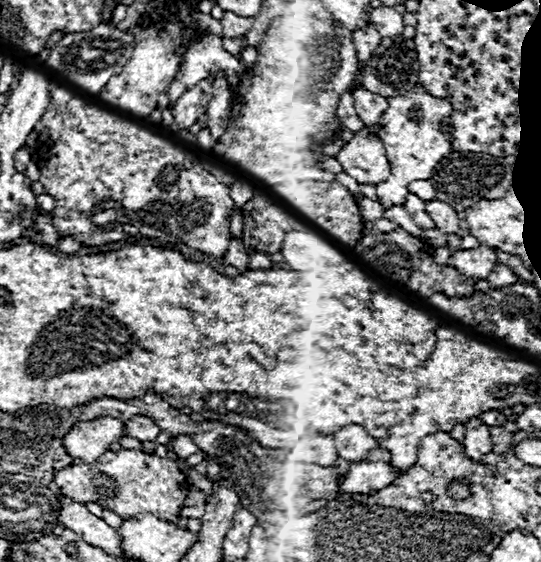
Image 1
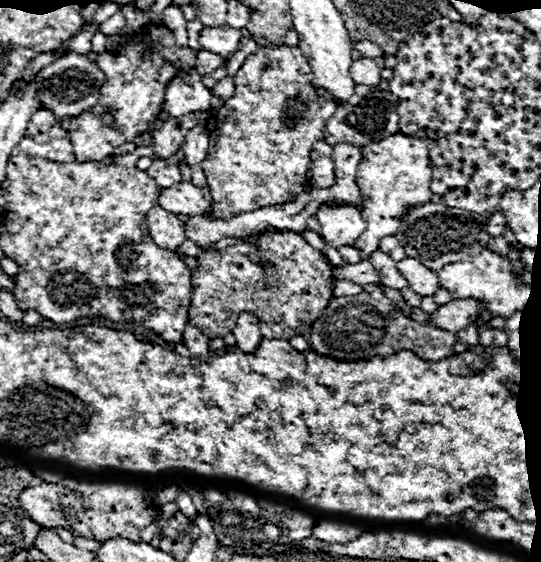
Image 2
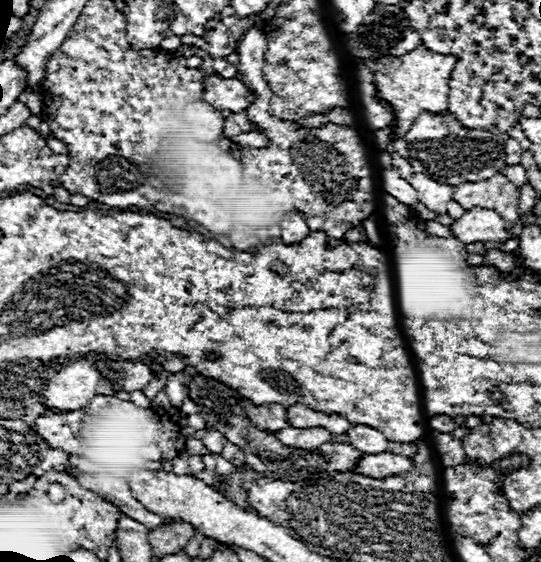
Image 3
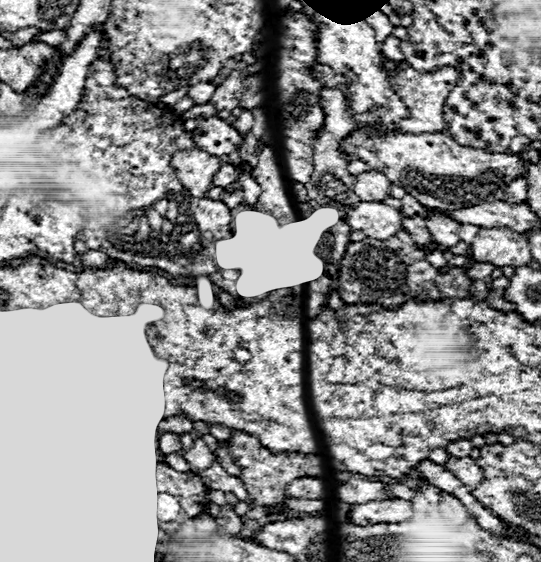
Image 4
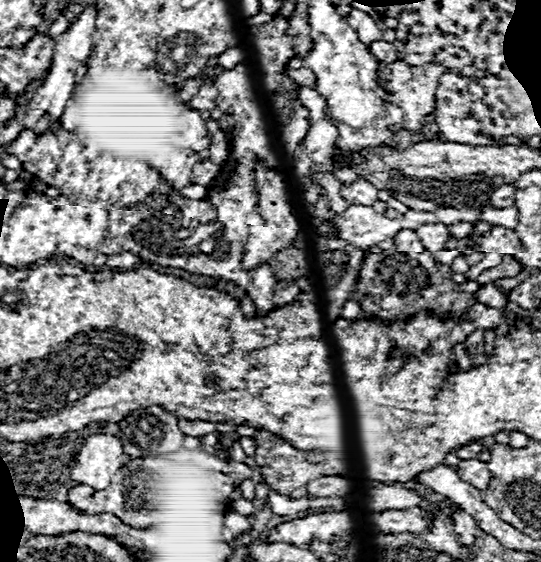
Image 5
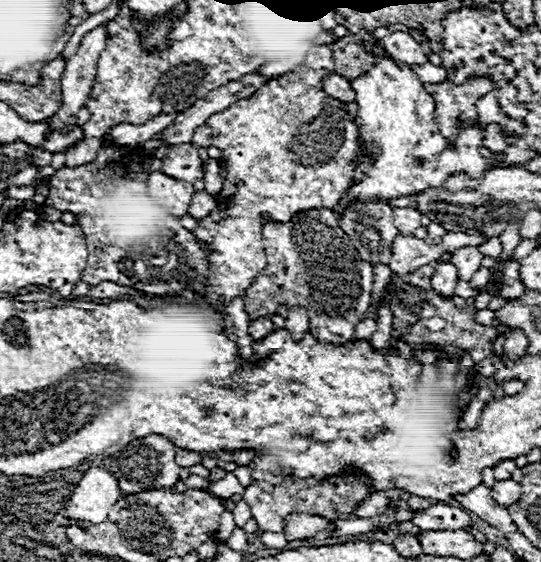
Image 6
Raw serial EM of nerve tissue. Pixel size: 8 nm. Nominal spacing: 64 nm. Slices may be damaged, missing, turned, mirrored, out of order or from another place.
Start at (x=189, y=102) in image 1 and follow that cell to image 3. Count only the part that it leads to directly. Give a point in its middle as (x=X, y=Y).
(x=220, y=44)

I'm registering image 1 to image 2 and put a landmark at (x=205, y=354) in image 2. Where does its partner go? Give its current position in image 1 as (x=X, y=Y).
(x=252, y=276)

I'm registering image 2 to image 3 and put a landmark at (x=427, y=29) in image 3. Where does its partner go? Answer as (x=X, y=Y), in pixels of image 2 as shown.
(x=406, y=111)

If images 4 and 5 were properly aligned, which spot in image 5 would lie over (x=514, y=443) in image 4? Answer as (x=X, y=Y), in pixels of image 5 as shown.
(x=525, y=447)

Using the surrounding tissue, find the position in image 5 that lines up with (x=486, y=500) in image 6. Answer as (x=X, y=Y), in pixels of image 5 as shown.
(x=449, y=479)

